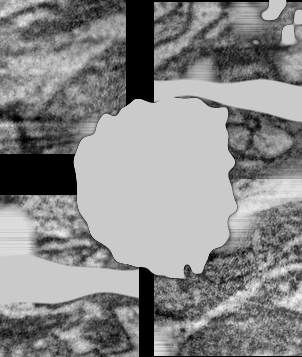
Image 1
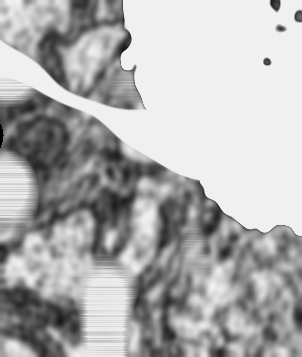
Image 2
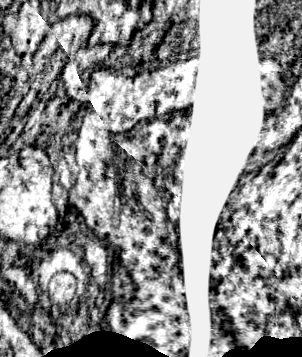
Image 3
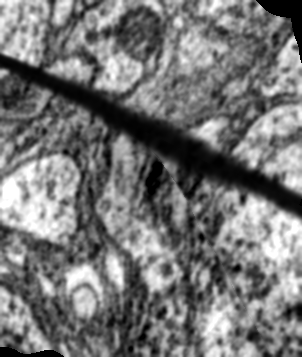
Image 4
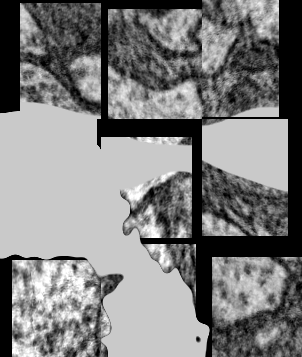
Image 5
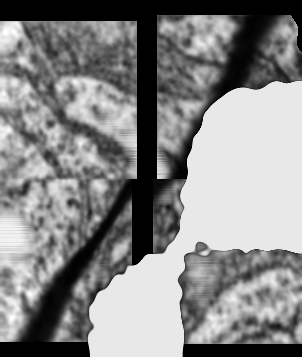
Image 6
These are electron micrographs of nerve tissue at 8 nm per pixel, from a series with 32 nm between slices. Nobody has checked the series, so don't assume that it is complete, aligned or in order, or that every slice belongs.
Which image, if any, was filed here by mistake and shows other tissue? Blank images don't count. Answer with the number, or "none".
1

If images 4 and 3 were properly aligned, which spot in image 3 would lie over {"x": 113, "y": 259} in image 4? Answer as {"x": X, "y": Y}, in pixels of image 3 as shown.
{"x": 93, "y": 245}

